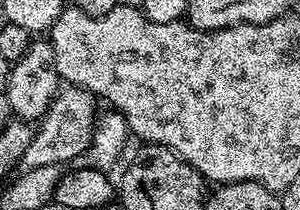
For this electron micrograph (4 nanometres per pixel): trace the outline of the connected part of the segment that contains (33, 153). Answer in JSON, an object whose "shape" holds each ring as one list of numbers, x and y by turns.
{"shape":[[65,87,58,92,51,107,40,118,27,151,23,151,19,162,22,170,44,167,48,164,64,166,73,157,84,154,90,148,94,126,99,116,98,102,88,89]]}

